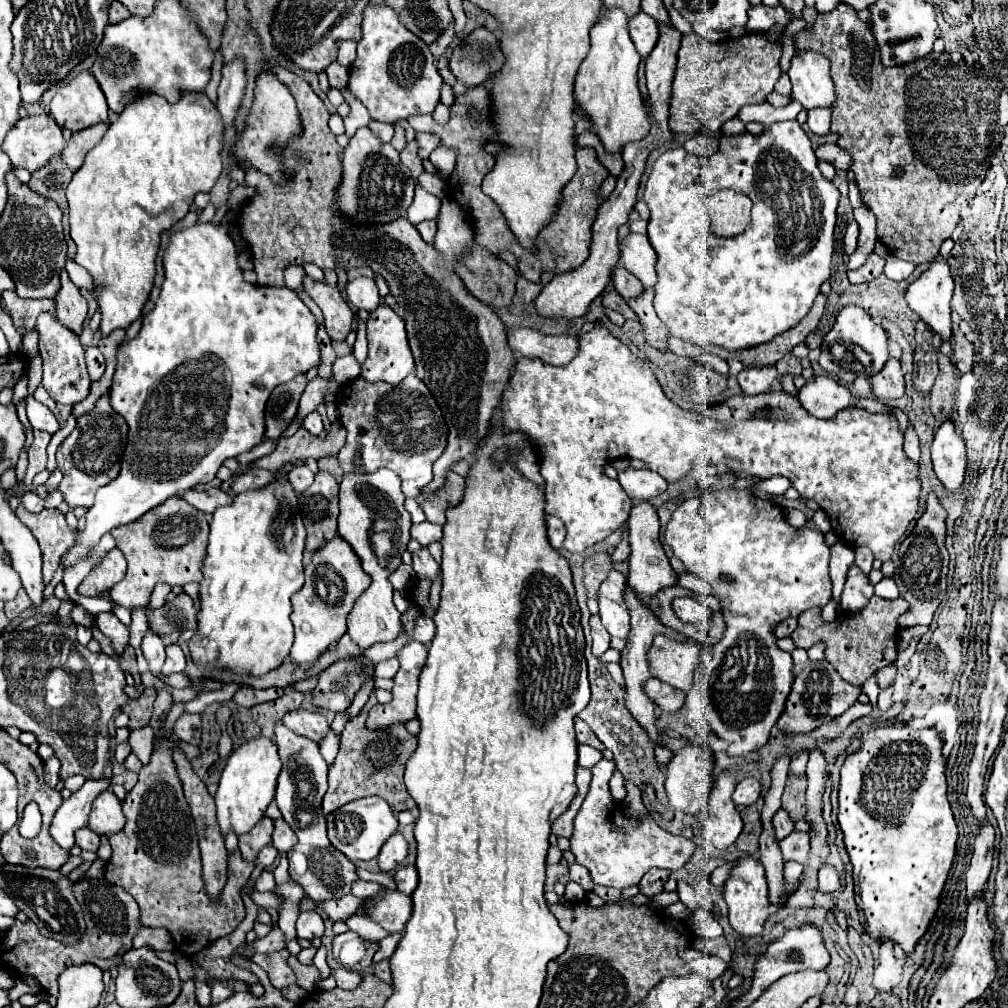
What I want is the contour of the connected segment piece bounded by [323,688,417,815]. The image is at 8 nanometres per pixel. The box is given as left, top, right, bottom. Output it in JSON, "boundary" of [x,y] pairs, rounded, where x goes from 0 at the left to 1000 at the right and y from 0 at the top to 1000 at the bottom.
{"boundary":[[[370,683],[358,709],[354,713],[350,713],[348,717],[344,717],[340,723],[336,749],[334,749],[332,757],[326,761],[326,783],[320,791],[322,809],[332,805],[334,801],[340,801],[346,795],[352,795],[352,793],[358,793],[364,789],[380,791],[392,807],[414,801],[414,797],[408,793],[408,789],[404,787],[402,777],[400,777],[402,755],[414,743],[414,733],[410,729],[406,729],[402,719],[398,719],[398,717],[390,719],[386,725],[378,725],[378,727],[366,725],[362,721],[362,713],[364,713],[366,703],[372,697],[374,697],[374,693],[372,693],[372,683]]]}

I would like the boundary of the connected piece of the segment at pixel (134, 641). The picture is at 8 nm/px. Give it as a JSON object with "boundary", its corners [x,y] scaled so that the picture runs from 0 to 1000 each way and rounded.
{"boundary":[[[132,604],[132,616],[128,620],[130,624],[130,642],[138,642],[142,630],[146,628],[146,610],[144,604]]]}

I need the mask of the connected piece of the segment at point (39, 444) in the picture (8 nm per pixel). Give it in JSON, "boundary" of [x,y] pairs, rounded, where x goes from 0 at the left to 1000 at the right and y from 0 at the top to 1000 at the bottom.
{"boundary":[[[35,426],[35,438],[33,441],[28,445],[28,461],[27,471],[25,471],[25,479],[31,481],[31,475],[45,465],[45,459],[47,459],[47,441],[49,441],[49,436],[51,432],[47,428],[37,428]]]}

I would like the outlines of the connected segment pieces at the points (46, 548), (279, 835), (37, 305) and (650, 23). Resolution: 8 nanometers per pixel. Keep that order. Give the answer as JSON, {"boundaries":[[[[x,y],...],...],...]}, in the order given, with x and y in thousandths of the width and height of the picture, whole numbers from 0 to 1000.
{"boundaries":[[[[23,503],[17,505],[17,513],[31,525],[35,531],[41,551],[43,551],[43,576],[49,580],[53,574],[53,568],[59,561],[59,553],[70,543],[74,529],[68,527],[64,513],[53,505],[53,507],[41,507],[41,509],[29,509]]],[[[275,813],[273,824],[271,824],[271,840],[285,846],[291,842],[291,838],[293,838],[293,826],[285,816],[281,816],[281,813]]],[[[5,289],[1,295],[21,334],[25,332],[27,326],[29,328],[35,326],[35,318],[39,311],[55,313],[55,297],[23,297],[15,289]]],[[[634,11],[630,17],[624,19],[622,29],[624,29],[624,35],[626,35],[628,45],[632,47],[634,55],[640,59],[644,55],[644,51],[650,47],[652,39],[654,39],[652,21],[646,15]]]]}

